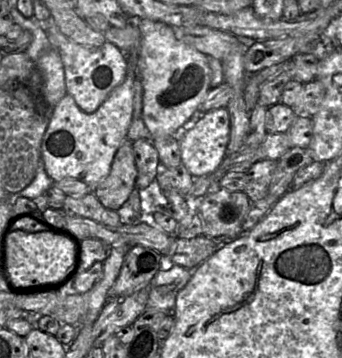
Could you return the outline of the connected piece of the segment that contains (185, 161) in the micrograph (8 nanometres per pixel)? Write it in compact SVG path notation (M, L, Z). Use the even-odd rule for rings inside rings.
M227 108L208 111L180 132L181 162L194 178L211 175L221 165L230 139L230 116Z

